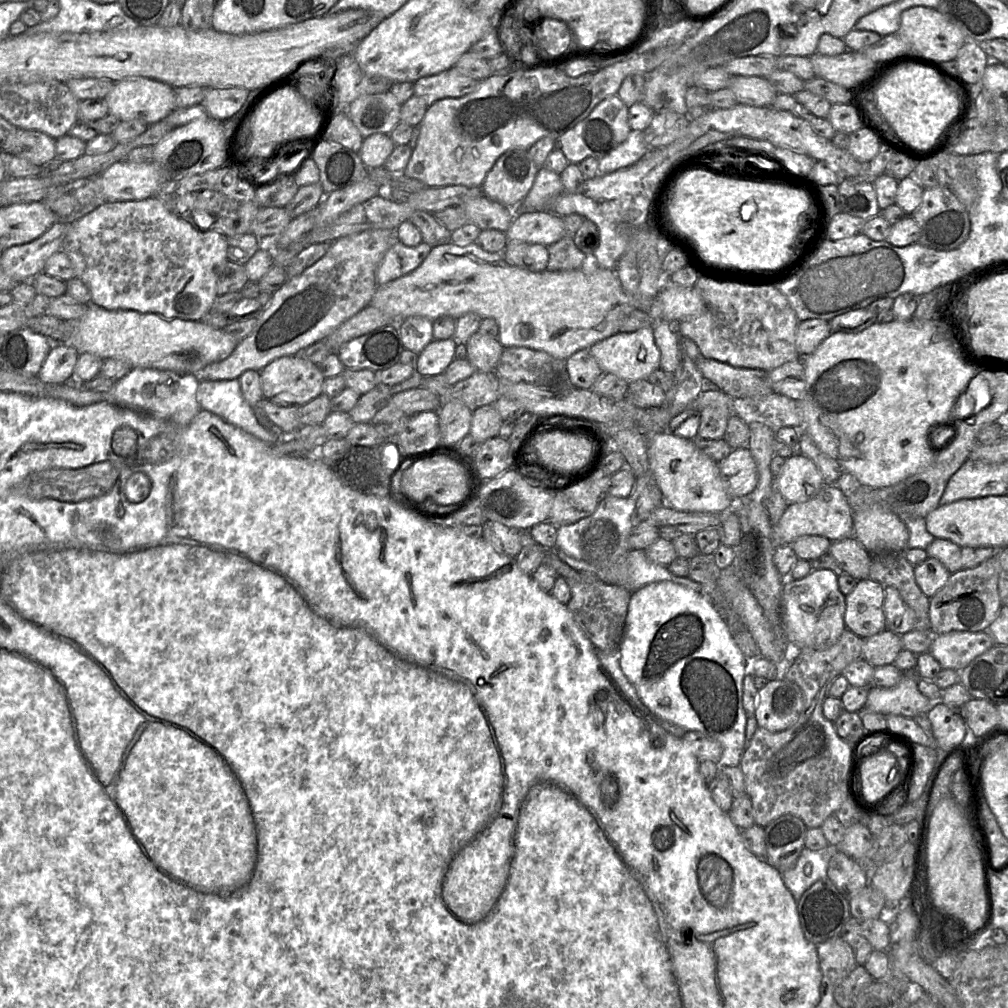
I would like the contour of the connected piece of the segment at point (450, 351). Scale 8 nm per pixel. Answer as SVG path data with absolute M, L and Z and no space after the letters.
M433 339L418 355L416 372L424 377L441 375L454 360L457 340Z

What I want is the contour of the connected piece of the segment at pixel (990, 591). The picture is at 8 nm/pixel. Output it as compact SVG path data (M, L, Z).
M998 550L989 559L972 568L950 573L945 585L929 601L929 622L932 635L950 631L977 632L986 630L1002 606L998 594L1000 563Z

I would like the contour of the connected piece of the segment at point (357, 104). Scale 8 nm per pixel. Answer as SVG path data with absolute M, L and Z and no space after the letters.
M386 91L379 94L362 95L347 108L349 118L363 138L376 133L390 134L401 121L401 104Z

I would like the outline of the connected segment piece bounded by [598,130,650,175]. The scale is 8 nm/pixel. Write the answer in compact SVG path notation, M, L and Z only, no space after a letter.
M631 130L625 141L598 159L598 175L609 174L631 166L649 149L643 131Z

